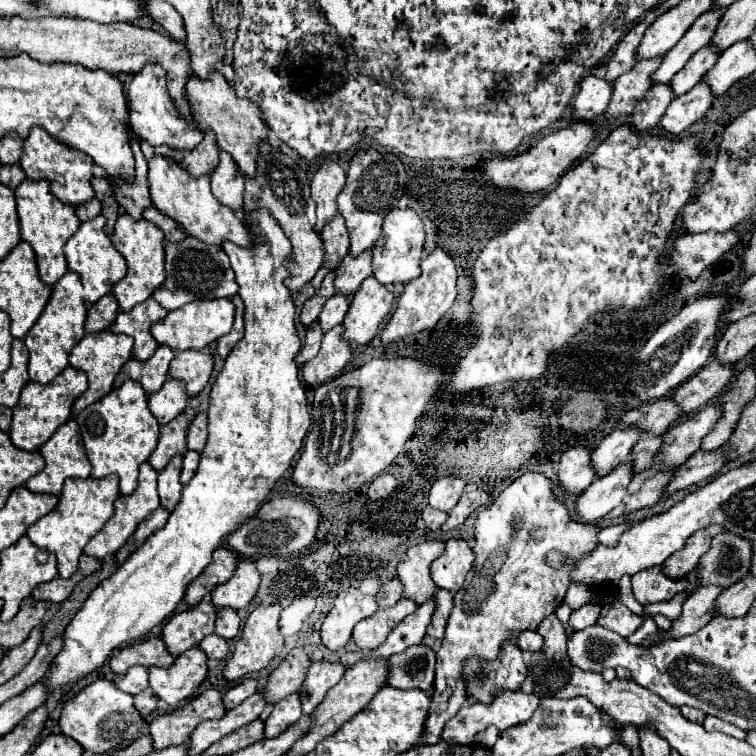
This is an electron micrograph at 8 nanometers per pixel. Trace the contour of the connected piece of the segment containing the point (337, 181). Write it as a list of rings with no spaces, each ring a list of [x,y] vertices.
[[[325,160],[317,170],[311,182],[311,196],[317,204],[317,232],[321,232],[321,228],[337,214],[337,196],[345,186],[345,178],[343,168],[333,160]]]

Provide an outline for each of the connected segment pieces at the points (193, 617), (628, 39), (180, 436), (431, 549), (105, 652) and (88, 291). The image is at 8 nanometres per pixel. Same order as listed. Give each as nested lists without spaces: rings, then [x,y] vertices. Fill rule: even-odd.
[[[203,600],[197,606],[175,614],[161,630],[161,640],[165,642],[165,648],[173,656],[179,656],[185,650],[197,646],[205,636],[213,632],[215,616],[217,608],[209,600]]]
[[[637,24],[617,44],[617,50],[613,52],[613,56],[603,66],[597,66],[591,74],[597,78],[605,78],[607,82],[613,82],[623,72],[629,72],[629,68],[633,68],[635,64],[635,52],[637,52],[637,44],[641,42],[641,38],[643,38],[643,28],[641,24]]]
[[[181,414],[177,416],[177,420],[171,420],[169,424],[161,426],[161,436],[159,436],[159,444],[153,450],[153,454],[149,456],[149,464],[159,472],[165,468],[165,464],[175,456],[175,452],[181,452],[181,456],[187,452],[187,444],[185,444],[185,434],[187,434],[187,418]]]
[[[427,540],[407,548],[403,560],[397,564],[397,578],[403,584],[403,598],[423,604],[433,596],[437,586],[429,576],[429,566],[435,558],[439,558],[443,548],[445,544],[441,540]]]
[[[257,212],[253,218],[253,228],[257,228],[259,234],[253,238],[255,248],[239,248],[231,242],[223,244],[239,284],[239,296],[245,304],[245,336],[231,350],[223,370],[213,382],[209,396],[209,438],[205,450],[201,452],[199,468],[191,482],[183,486],[181,502],[171,512],[167,524],[155,530],[111,578],[103,580],[99,588],[93,590],[93,596],[89,596],[85,608],[81,608],[81,612],[77,612],[67,626],[63,650],[59,656],[55,656],[53,664],[49,666],[49,674],[45,676],[51,692],[75,684],[77,680],[95,672],[95,668],[99,668],[115,648],[145,636],[153,626],[161,624],[165,616],[169,616],[183,600],[189,582],[197,578],[211,562],[211,554],[217,546],[221,546],[223,538],[235,532],[239,522],[243,524],[259,510],[275,482],[289,470],[293,456],[303,446],[311,418],[305,400],[305,386],[299,380],[299,366],[295,364],[295,356],[301,350],[299,336],[295,332],[295,304],[289,288],[285,286],[289,270],[283,268],[283,260],[289,256],[289,240],[281,228],[273,224],[273,218],[267,212]]]
[[[99,214],[97,218],[83,222],[79,226],[79,230],[63,246],[63,252],[65,252],[65,258],[67,258],[67,268],[71,272],[79,274],[79,278],[81,278],[81,284],[83,284],[83,302],[87,306],[95,304],[101,296],[109,294],[113,290],[113,284],[119,282],[125,276],[125,272],[127,272],[125,260],[113,248],[111,240],[103,232],[103,226],[105,226],[105,216]]]

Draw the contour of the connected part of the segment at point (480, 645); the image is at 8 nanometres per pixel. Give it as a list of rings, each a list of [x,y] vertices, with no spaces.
[[[533,472],[519,476],[491,506],[479,512],[475,520],[475,562],[461,590],[453,596],[453,610],[437,650],[431,706],[421,744],[441,742],[445,722],[467,702],[465,684],[461,684],[461,662],[467,656],[477,654],[495,660],[505,640],[517,638],[523,630],[537,630],[539,622],[557,610],[569,580],[565,580],[565,572],[553,572],[541,556],[551,550],[565,552],[569,560],[585,556],[595,548],[597,534],[597,526],[573,522],[565,504],[557,500],[553,484],[543,474]]]

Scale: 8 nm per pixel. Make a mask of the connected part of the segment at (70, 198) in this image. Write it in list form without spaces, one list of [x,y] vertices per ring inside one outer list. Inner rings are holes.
[[[33,128],[33,132],[23,140],[23,154],[21,154],[19,166],[25,170],[27,178],[49,180],[51,192],[63,204],[77,206],[93,198],[93,188],[89,184],[89,178],[93,178],[93,160],[77,148],[71,148],[59,140],[53,140],[53,136],[49,136],[49,132],[45,132],[43,128]]]

